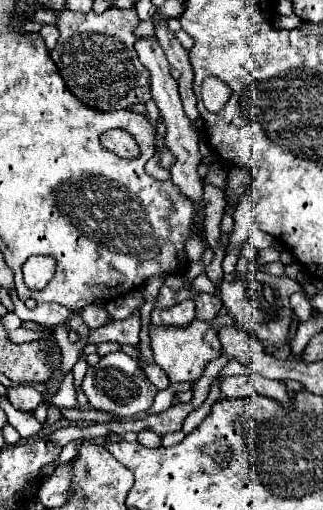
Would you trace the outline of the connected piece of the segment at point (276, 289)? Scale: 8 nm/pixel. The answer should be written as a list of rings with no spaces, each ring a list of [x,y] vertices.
[[[257,272],[253,280],[233,280],[233,282],[221,280],[219,296],[223,300],[223,306],[227,306],[229,314],[233,314],[237,322],[241,322],[245,332],[257,334],[257,338],[263,340],[267,346],[279,342],[287,344],[287,334],[293,320],[293,308],[289,304],[291,292],[287,290],[281,276]]]

